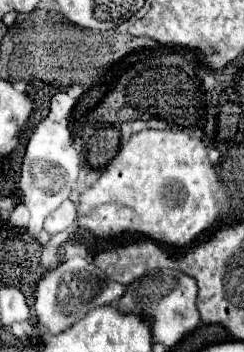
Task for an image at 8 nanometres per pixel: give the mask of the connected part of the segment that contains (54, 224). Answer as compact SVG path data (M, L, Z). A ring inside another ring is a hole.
M65 200L57 210L53 210L45 218L45 232L47 234L57 234L65 228L69 228L75 220L75 204L71 200Z

